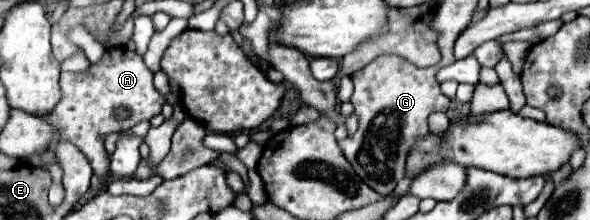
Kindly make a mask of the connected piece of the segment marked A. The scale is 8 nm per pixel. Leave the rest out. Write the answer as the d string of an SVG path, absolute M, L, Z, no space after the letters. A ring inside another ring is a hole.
M125 46L105 50L103 58L91 64L85 72L61 72L61 102L45 118L59 128L63 140L75 144L89 160L97 176L109 174L109 156L103 140L109 132L129 130L143 120L151 120L161 112L165 98L153 86L153 72L145 66L143 58ZM125 108L129 118L117 118L117 110Z

